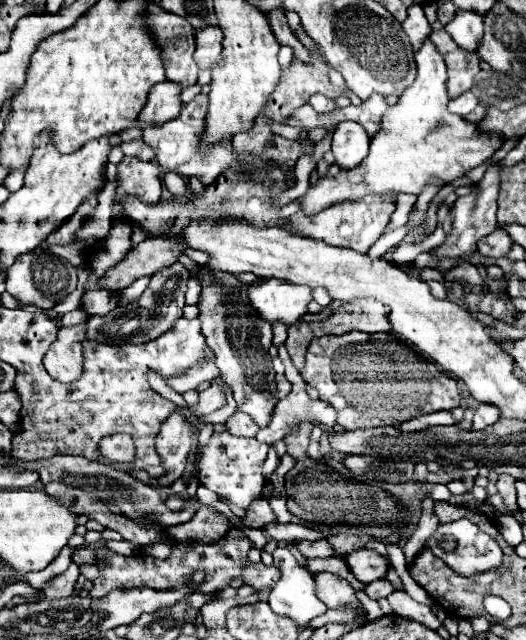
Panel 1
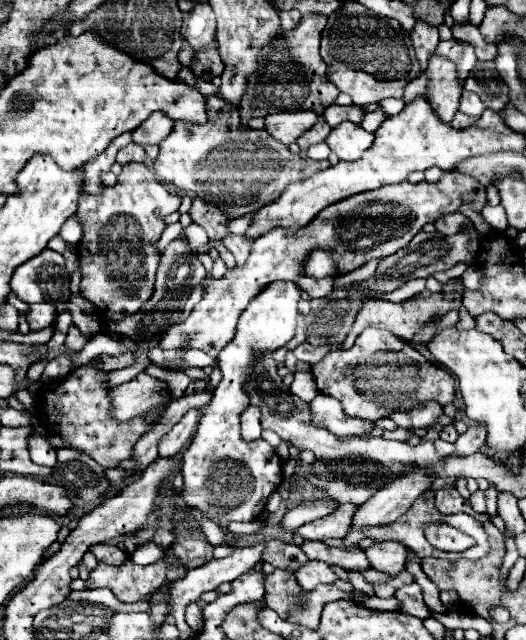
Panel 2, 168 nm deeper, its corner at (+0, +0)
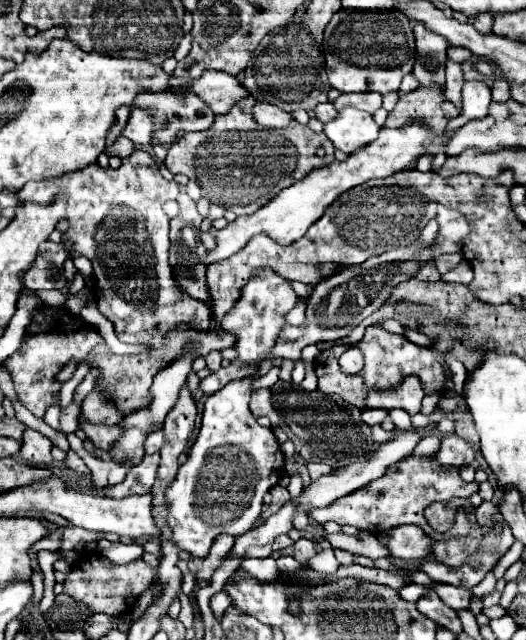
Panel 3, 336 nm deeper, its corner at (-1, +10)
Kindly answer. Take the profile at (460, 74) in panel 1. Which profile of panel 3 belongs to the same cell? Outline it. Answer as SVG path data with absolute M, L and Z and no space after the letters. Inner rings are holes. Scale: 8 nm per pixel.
M418 88L414 92L402 94L394 112L386 118L386 128L402 128L412 120L424 122L434 134L442 134L448 118L442 114L444 92L432 88Z

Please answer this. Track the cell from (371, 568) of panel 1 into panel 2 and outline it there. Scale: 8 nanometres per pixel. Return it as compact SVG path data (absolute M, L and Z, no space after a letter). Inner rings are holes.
M377 542L371 548L367 548L365 554L369 558L371 568L389 576L399 574L407 562L407 548L395 542Z

